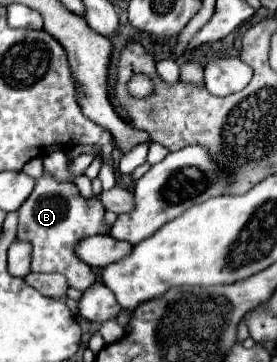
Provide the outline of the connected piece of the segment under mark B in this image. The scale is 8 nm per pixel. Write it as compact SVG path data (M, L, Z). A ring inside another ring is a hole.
M46 172L36 180L36 186L34 186L30 198L26 198L26 202L18 208L18 238L32 242L32 248L34 248L32 272L60 272L68 278L68 284L80 292L88 290L96 282L96 276L88 264L74 258L74 246L76 246L76 242L80 242L86 236L108 234L108 230L110 230L110 226L104 224L104 206L96 198L84 198L76 190L74 184L58 182L52 174L46 174Z

